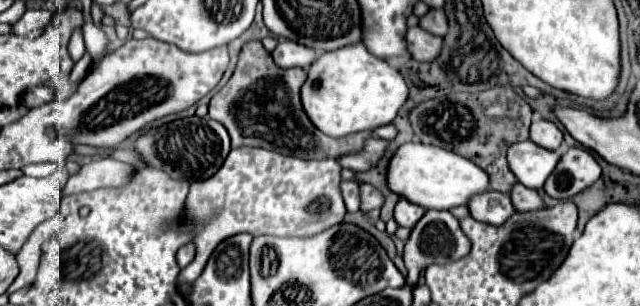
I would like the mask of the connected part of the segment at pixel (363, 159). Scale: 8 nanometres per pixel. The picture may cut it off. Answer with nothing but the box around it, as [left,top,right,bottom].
[338,138,388,172]

